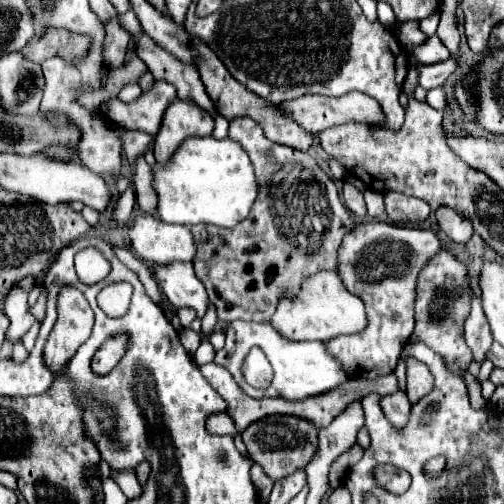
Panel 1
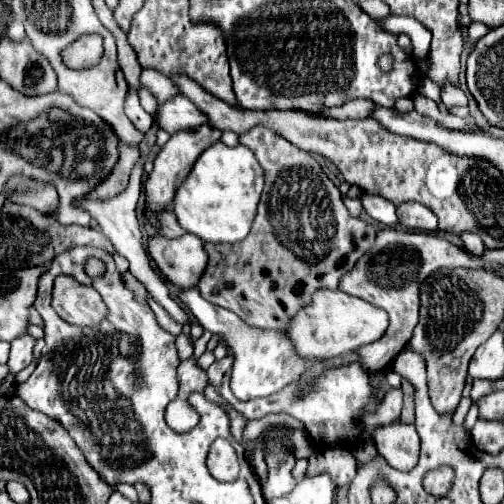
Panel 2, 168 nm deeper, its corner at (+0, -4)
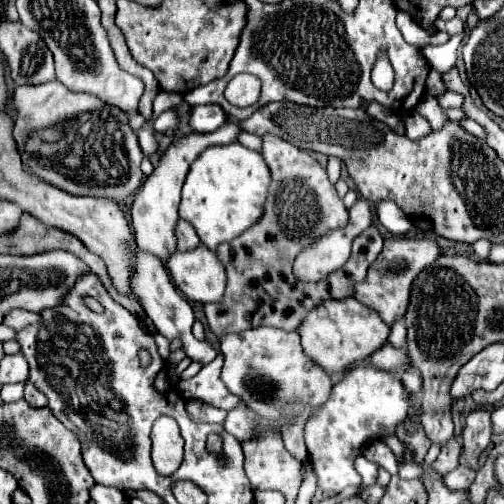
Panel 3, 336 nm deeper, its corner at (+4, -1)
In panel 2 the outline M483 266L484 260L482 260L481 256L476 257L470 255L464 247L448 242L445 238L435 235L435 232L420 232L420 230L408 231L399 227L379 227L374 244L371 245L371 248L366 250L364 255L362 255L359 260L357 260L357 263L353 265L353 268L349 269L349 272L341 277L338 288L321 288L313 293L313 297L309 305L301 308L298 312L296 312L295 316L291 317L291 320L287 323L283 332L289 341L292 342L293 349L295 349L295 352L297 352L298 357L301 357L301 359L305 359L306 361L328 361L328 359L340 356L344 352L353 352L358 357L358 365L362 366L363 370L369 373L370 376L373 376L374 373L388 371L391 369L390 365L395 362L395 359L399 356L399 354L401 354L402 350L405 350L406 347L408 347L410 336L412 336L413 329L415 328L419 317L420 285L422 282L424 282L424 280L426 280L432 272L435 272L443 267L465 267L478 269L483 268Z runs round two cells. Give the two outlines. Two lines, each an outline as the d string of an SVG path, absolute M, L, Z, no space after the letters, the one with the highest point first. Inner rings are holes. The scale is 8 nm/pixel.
M379 227L376 233L374 244L366 250L364 255L357 260L352 269L349 269L339 282L338 288L341 291L361 298L367 302L373 303L377 307L381 307L389 317L389 325L385 329L383 336L379 340L371 342L365 346L361 346L353 353L358 357L358 365L363 367L365 372L373 376L374 373L388 371L390 365L402 350L408 347L410 336L417 324L420 309L420 285L432 272L443 267L465 267L471 269L483 268L484 260L482 257L470 255L464 247L448 242L445 238L435 235L435 232L420 232L420 230L408 231L403 228L395 227Z
M321 288L313 293L309 305L291 317L283 332L301 359L328 361L379 340L388 325L389 317L381 307L349 295L340 288Z

